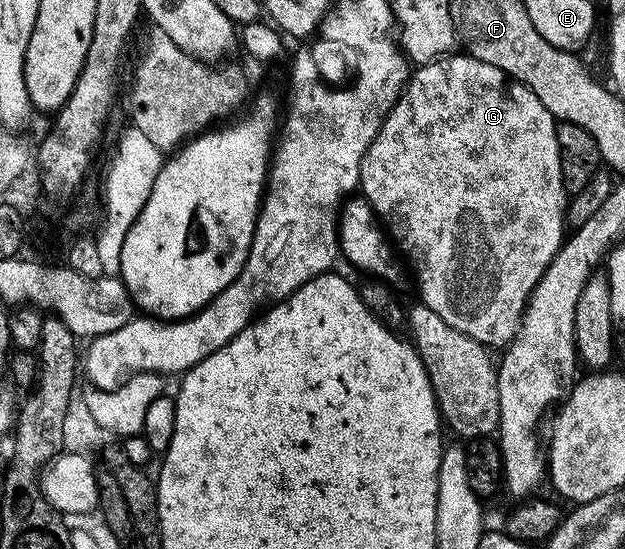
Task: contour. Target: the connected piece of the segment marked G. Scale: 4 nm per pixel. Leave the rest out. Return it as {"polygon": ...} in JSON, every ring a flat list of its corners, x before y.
{"polygon":[[448,53,429,63,424,63,419,71,410,76,406,87,399,95,399,100,391,107,385,117,377,137,369,145,365,157,361,161,359,187,362,198,376,215,379,216,394,246,403,250,403,255,415,266,415,279,419,282,421,302,441,321,453,325,453,329,461,329,469,337,483,344,488,349,506,348,519,330,519,322,523,320,523,308,531,291,541,281,545,269,553,261,559,248,565,242,565,224,567,223,567,205,569,196,561,177,561,153,557,145,555,132,557,120,551,116,549,109,537,101,537,97,528,87,509,79,497,65,485,65,485,61,477,61,466,53]]}

